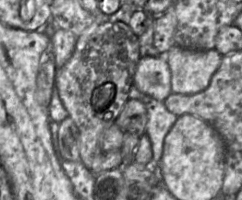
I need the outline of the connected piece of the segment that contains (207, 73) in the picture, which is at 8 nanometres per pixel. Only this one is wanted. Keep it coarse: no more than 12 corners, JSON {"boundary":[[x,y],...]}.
{"boundary":[[174,45],[165,58],[172,92],[209,86],[222,55]]}

